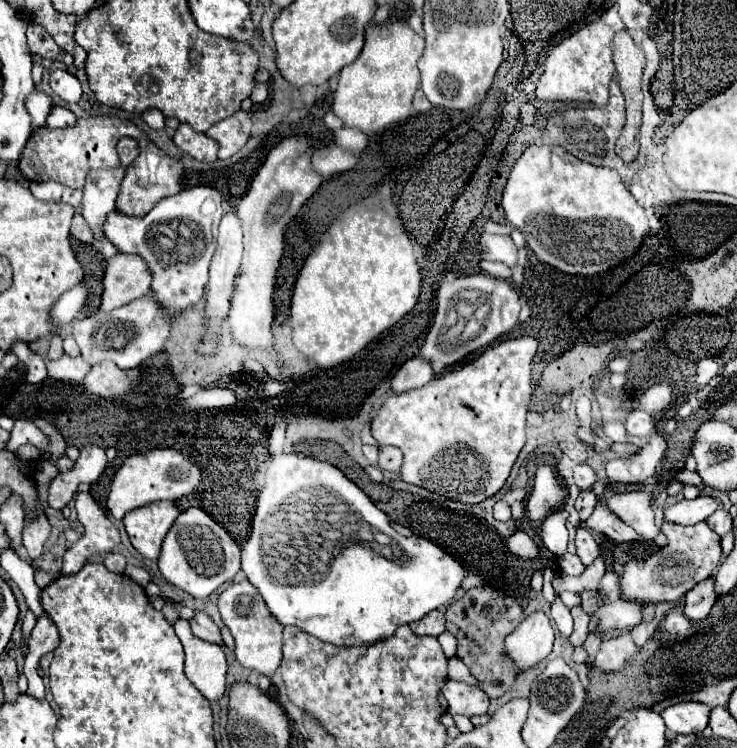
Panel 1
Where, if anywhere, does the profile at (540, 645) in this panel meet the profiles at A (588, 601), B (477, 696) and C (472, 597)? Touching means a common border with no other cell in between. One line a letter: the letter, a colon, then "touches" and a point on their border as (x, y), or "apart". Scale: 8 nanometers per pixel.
A: apart
B: apart
C: touches (505, 645)

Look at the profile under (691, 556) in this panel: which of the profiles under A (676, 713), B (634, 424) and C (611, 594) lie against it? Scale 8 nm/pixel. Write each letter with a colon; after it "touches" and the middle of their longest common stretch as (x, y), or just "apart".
A: apart
B: apart
C: touches (619, 586)

